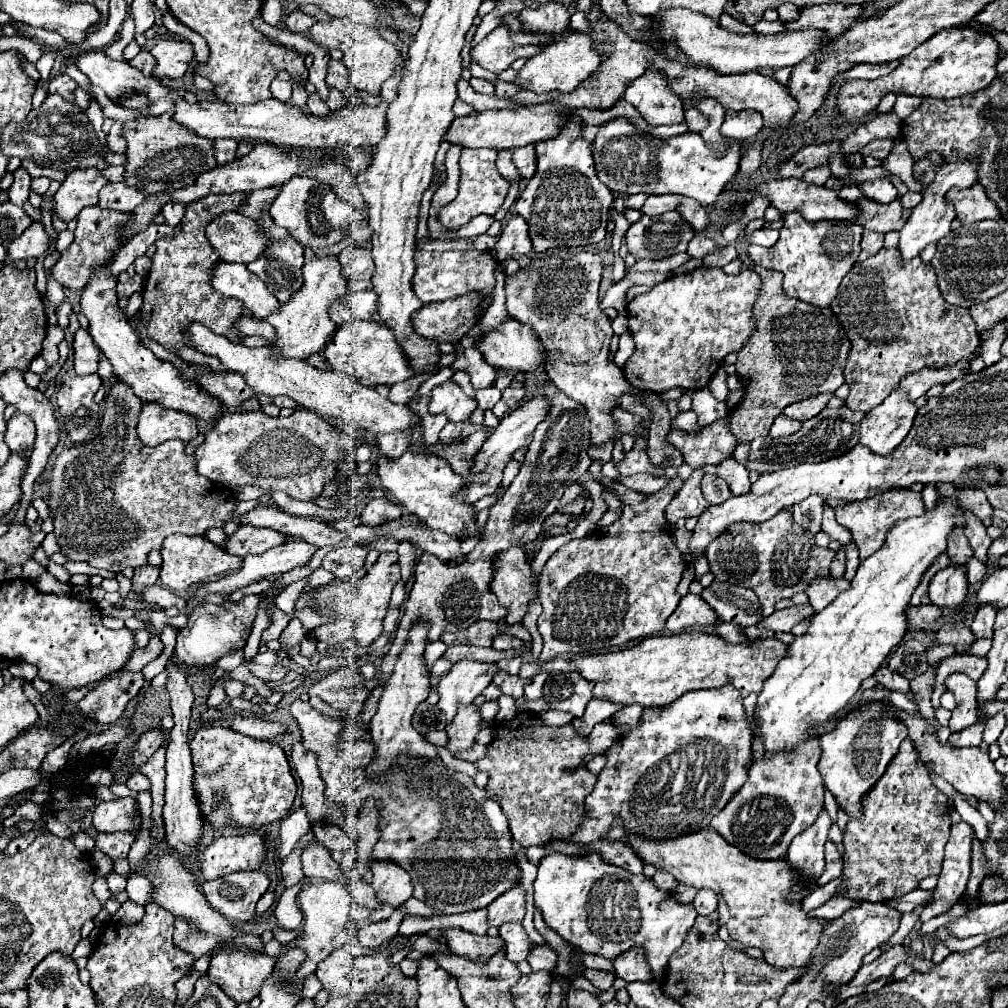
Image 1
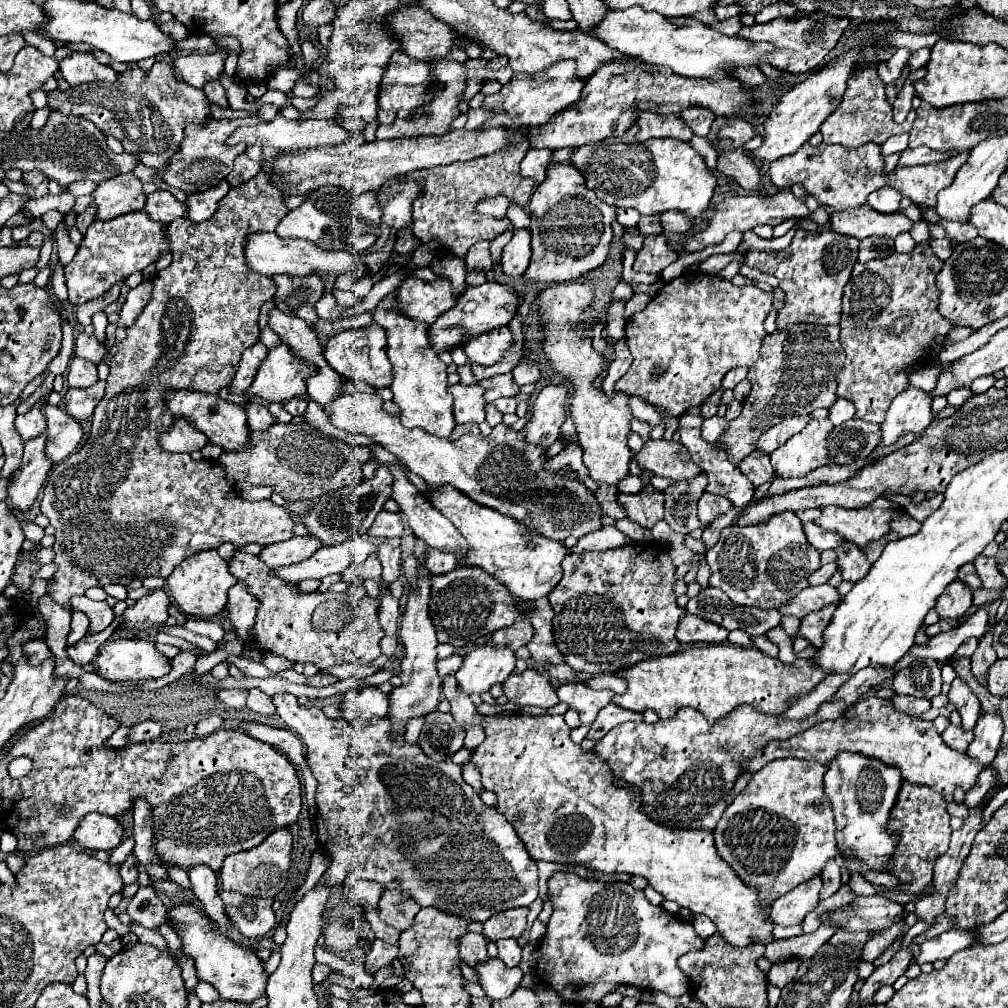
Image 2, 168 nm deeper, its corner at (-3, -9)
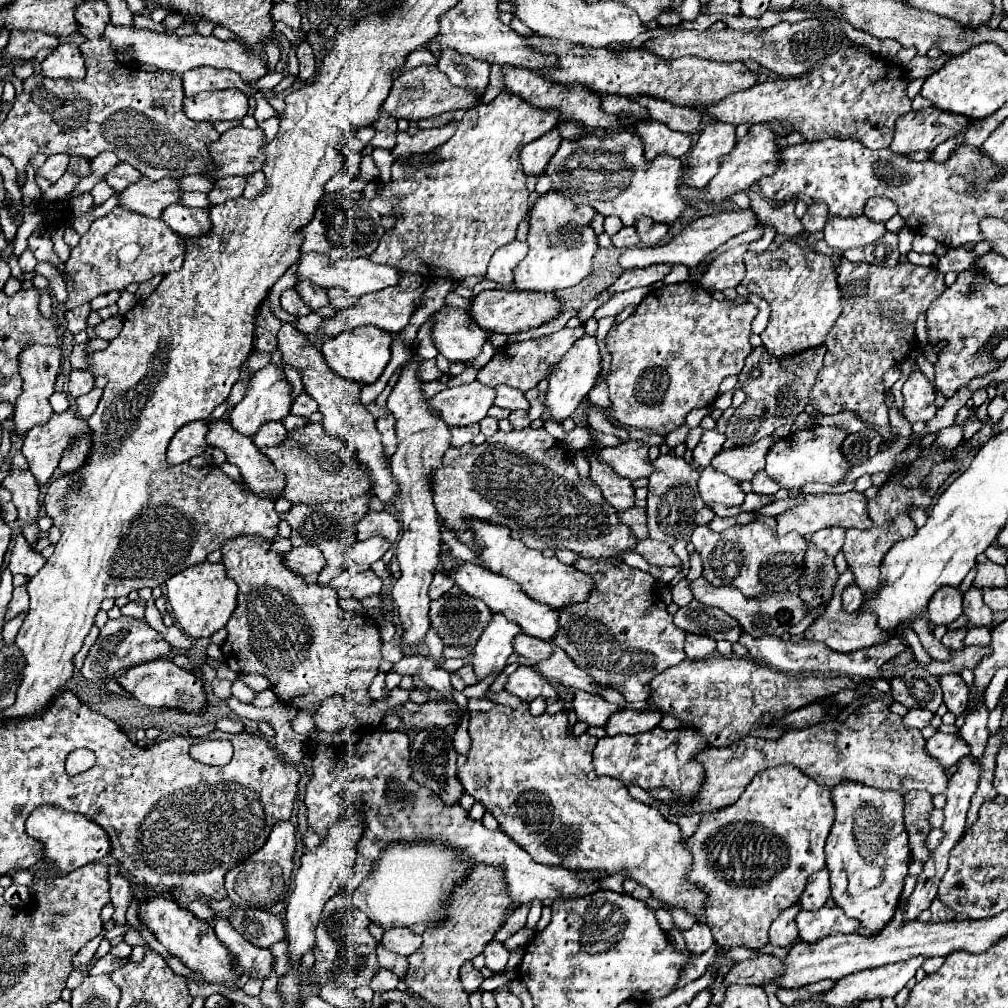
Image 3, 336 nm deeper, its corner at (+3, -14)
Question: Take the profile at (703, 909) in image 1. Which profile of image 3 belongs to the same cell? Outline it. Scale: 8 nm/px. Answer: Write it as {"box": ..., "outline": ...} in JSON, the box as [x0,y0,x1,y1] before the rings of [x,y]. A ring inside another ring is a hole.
{"box":[683,925,715,953],"outline":[[[693,925],[691,929],[683,931],[683,937],[691,953],[705,953],[715,943],[709,927],[701,927],[701,925]]]}

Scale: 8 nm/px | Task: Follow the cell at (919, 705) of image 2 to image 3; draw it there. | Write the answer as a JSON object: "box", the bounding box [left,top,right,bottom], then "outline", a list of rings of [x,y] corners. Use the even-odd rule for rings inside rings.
{"box":[903,711,933,729],"outline":[[[909,711],[909,713],[903,717],[903,723],[905,723],[907,727],[923,729],[925,725],[929,725],[931,719],[933,719],[933,713],[931,713],[931,711]]]}

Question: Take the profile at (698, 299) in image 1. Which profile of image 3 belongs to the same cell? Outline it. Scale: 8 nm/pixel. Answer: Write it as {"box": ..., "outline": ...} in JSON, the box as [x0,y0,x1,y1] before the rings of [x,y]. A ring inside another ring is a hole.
{"box":[605,283,757,435],"outline":[[[699,283],[665,285],[649,293],[639,307],[625,319],[613,325],[605,337],[611,353],[611,369],[607,375],[607,389],[611,399],[609,417],[625,427],[649,429],[657,435],[667,435],[685,423],[689,411],[709,407],[719,395],[719,385],[729,375],[739,375],[745,357],[751,353],[751,321],[757,307],[751,303],[733,305],[731,301],[715,301]]]}

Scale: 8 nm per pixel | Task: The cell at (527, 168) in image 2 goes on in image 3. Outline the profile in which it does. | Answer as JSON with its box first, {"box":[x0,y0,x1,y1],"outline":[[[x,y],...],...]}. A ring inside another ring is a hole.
{"box":[521,129,563,177],"outline":[[[553,129],[547,135],[527,143],[521,151],[521,163],[523,163],[525,175],[539,177],[543,173],[543,167],[547,167],[547,159],[551,159],[551,155],[557,151],[561,141],[563,141],[561,133]]]}

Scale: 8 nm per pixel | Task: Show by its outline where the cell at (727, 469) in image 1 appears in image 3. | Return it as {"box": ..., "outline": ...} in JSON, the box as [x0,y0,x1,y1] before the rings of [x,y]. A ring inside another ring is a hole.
{"box":[699,467,745,507],"outline":[[[705,467],[699,479],[699,493],[705,503],[723,503],[727,507],[739,507],[745,499],[739,483],[731,477],[715,471],[713,467]]]}

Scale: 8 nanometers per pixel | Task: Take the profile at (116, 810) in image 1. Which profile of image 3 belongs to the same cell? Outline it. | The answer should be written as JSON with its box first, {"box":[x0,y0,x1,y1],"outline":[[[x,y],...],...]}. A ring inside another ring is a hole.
{"box":[25,807,109,873],"outline":[[[39,807],[25,823],[25,833],[43,845],[43,863],[47,861],[53,871],[71,873],[87,863],[101,861],[109,853],[109,837],[97,823],[83,819],[83,815],[71,815],[57,811],[55,807]]]}

